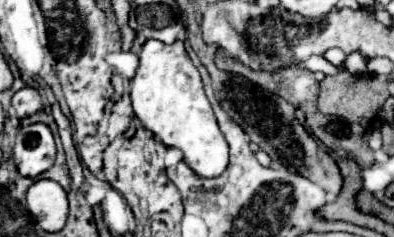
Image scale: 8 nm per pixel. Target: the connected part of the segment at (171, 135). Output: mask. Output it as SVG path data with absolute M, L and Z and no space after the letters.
M147 40L143 44L137 74L131 80L131 102L141 124L163 144L183 150L183 160L197 172L197 176L223 174L229 160L229 148L205 96L201 76L193 66L183 40L173 44Z

